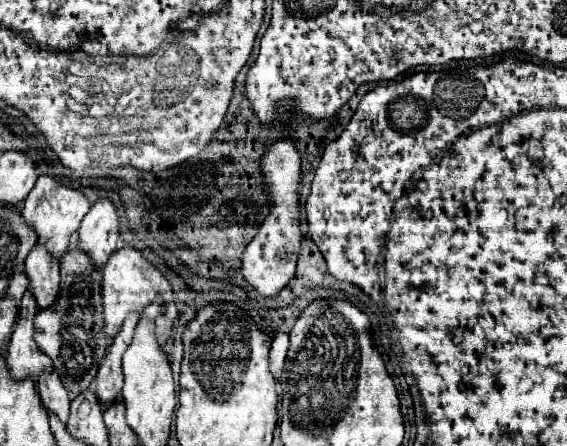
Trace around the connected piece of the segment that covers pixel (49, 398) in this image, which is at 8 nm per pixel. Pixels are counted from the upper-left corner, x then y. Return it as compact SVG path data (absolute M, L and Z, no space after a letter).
M52 369L48 373L42 373L36 381L36 387L38 387L38 393L40 393L44 407L48 411L56 413L60 417L60 421L66 423L68 409L70 409L70 395L58 377L58 371Z

